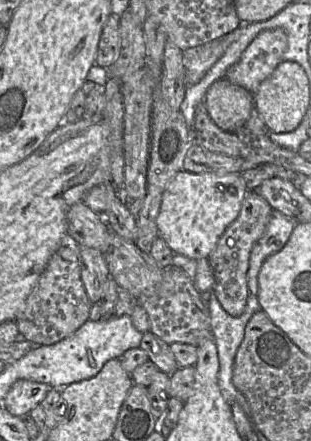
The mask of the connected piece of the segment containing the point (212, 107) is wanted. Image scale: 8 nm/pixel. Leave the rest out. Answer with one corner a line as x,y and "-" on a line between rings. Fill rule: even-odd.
223,77
209,86
204,103
213,122
222,130
232,132
249,119
254,95

